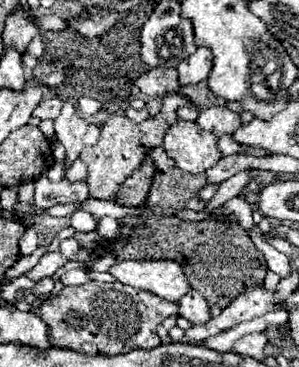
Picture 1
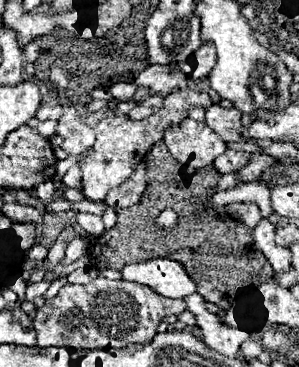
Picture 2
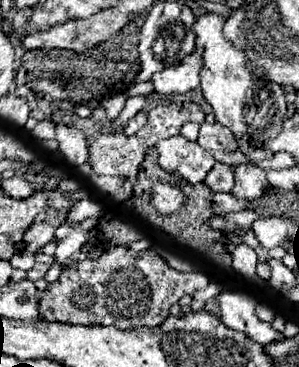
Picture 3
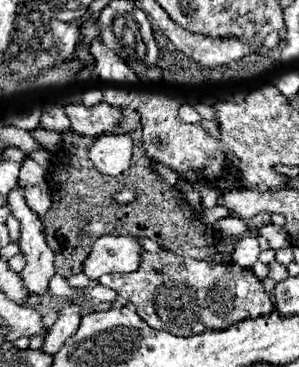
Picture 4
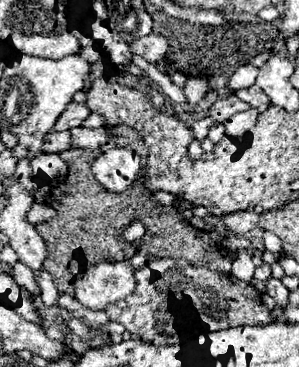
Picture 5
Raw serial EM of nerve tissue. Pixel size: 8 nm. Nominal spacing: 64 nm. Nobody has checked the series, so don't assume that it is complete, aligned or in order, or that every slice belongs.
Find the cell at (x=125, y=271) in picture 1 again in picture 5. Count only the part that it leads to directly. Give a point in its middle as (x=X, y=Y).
(x=103, y=283)

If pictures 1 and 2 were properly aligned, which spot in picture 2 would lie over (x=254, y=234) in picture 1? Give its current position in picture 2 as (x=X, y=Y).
(x=264, y=237)

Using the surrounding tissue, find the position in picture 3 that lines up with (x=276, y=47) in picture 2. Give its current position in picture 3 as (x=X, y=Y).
(x=268, y=56)

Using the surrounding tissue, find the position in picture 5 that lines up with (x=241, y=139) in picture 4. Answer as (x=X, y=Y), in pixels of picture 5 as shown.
(x=245, y=165)

